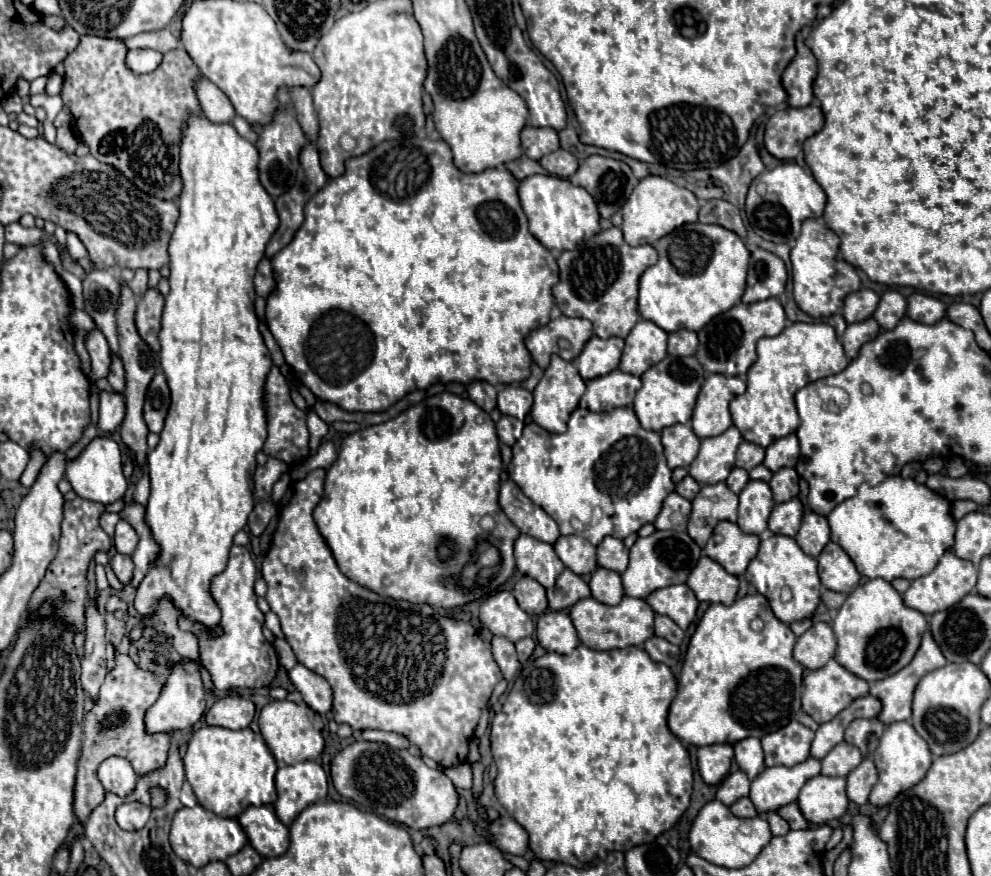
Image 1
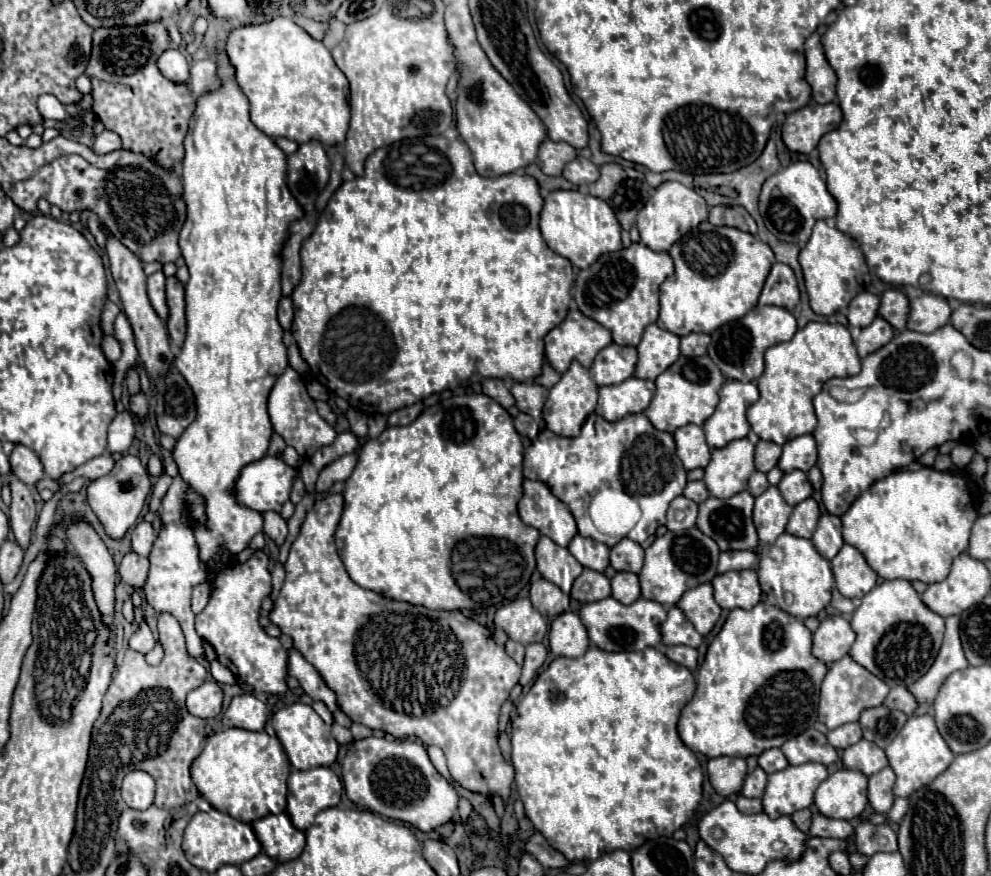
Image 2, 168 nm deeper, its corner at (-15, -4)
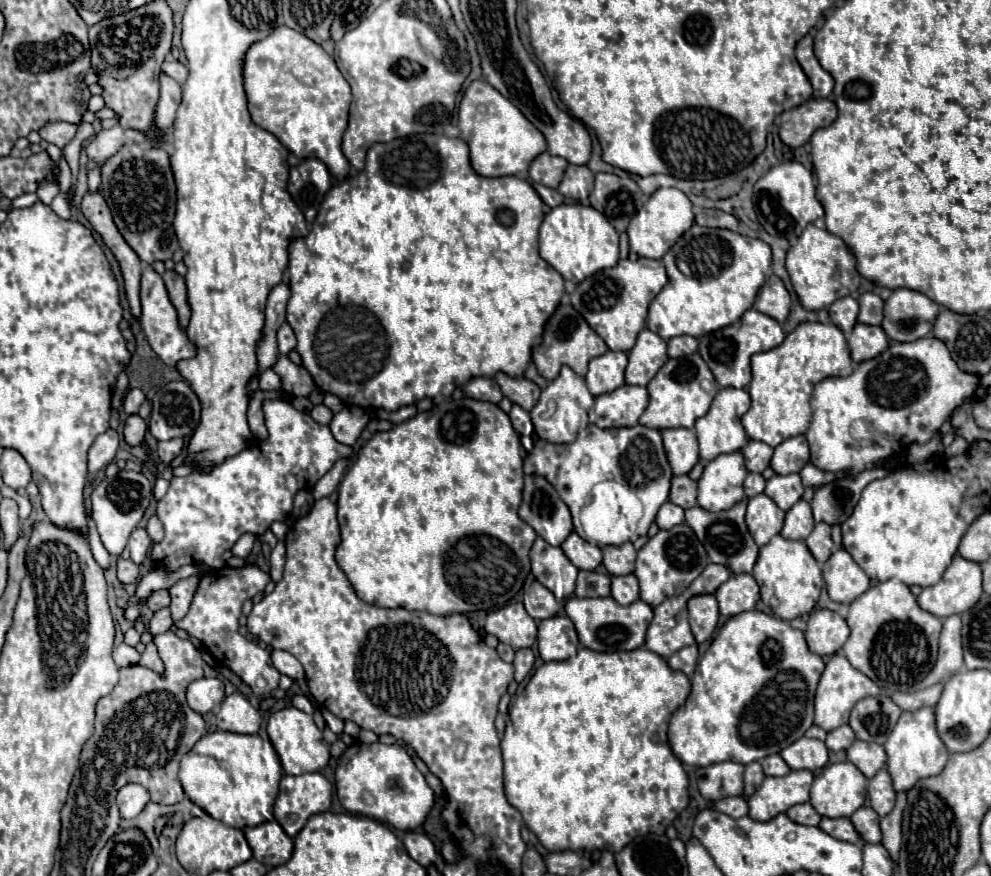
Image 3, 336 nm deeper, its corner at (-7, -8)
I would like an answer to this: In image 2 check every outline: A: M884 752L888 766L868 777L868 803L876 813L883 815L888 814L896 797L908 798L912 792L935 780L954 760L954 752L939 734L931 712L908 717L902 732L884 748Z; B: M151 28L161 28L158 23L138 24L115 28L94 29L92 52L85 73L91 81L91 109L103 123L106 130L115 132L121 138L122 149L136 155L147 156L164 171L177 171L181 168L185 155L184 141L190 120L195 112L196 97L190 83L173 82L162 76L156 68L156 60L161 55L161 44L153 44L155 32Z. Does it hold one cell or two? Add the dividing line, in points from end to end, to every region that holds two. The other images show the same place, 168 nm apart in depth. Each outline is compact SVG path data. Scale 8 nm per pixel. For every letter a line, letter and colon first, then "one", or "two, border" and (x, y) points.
A: two, border (889, 765), (895, 775), (892, 793), (896, 796)
B: one

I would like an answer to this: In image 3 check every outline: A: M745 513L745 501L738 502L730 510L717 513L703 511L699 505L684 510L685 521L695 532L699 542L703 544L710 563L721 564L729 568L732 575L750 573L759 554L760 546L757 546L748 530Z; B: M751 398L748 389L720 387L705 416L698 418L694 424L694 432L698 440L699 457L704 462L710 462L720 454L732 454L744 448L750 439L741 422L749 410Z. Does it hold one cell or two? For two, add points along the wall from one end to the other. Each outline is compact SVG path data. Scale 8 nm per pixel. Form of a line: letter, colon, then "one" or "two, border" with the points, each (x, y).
A: one
B: one

